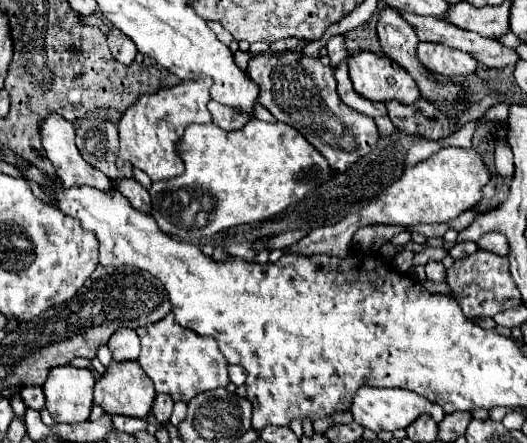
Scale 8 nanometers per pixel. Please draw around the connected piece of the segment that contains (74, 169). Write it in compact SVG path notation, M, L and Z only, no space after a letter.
M47 114L47 118L39 124L39 134L47 158L53 162L63 188L71 188L75 184L87 184L103 192L111 188L109 178L81 158L75 146L75 128L71 122L59 114Z

